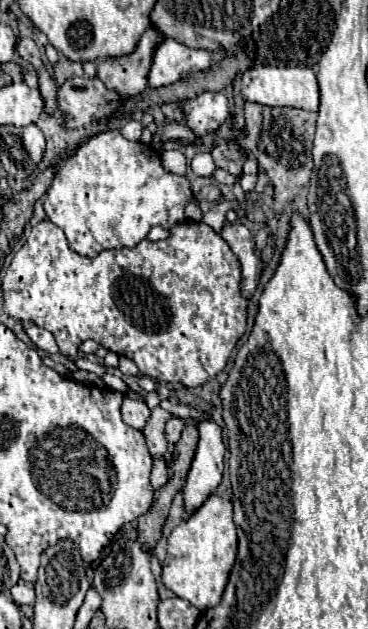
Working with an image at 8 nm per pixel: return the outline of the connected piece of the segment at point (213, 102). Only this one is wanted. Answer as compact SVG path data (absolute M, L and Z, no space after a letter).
M204 92L195 99L181 102L180 109L183 111L185 124L199 137L215 131L221 123L232 117L228 99L220 92Z

